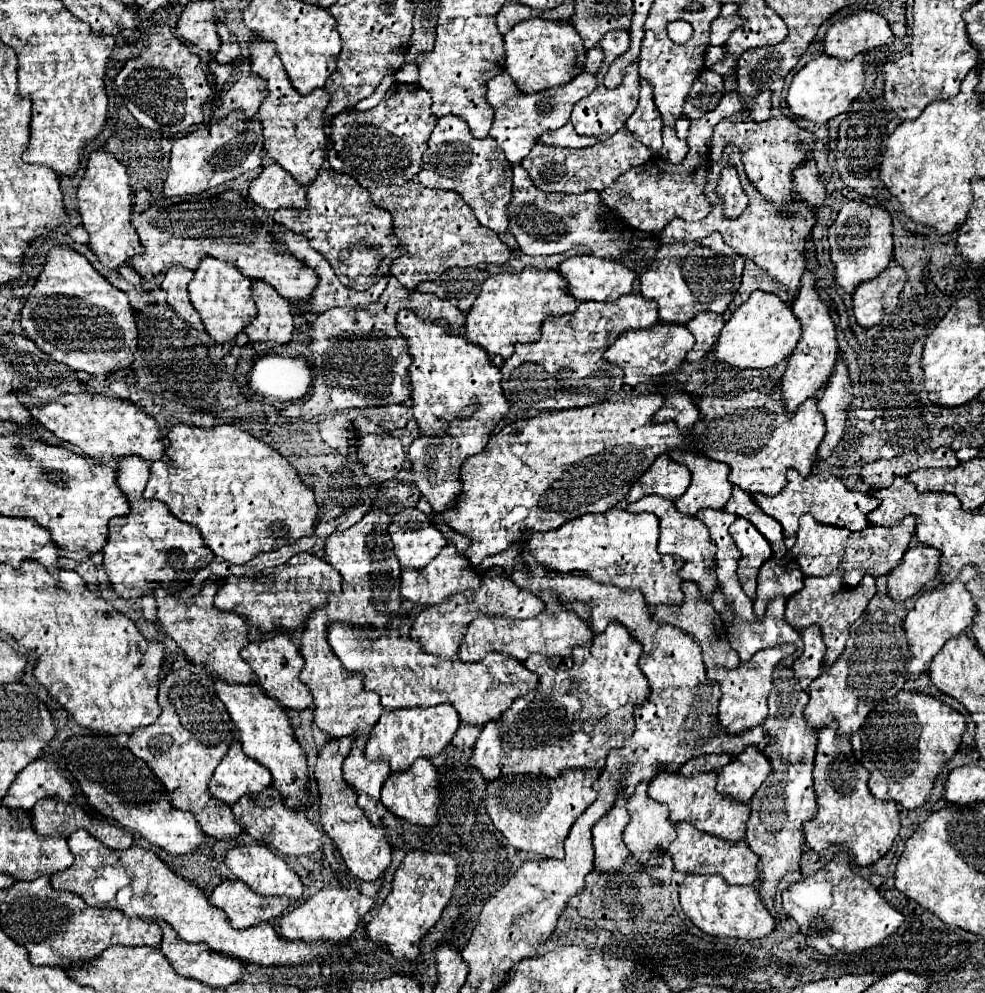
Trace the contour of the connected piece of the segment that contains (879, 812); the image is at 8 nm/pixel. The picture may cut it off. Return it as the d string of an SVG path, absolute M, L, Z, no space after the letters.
M837 725L825 727L817 733L819 745L815 755L815 793L817 815L803 825L807 845L813 851L823 851L831 845L845 845L853 853L855 865L873 865L893 845L899 833L899 805L895 801L881 801L869 793L869 773L853 757L849 739L837 737Z

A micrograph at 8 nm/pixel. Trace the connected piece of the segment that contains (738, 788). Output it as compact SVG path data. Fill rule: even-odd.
M749 747L719 771L717 791L741 803L749 803L749 799L761 787L763 779L769 773L771 773L769 759L757 749Z

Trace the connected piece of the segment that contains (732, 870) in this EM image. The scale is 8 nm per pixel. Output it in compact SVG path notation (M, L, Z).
M677 823L677 839L669 847L675 869L681 873L717 873L731 885L753 885L757 881L757 861L759 857L745 845L745 841L731 843L719 837L697 831L689 823Z

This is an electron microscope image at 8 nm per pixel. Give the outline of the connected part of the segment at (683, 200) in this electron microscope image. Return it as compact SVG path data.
M725 77L725 93L723 93L721 103L713 111L705 113L701 119L691 121L691 129L687 137L689 153L681 165L671 165L669 161L661 157L653 157L645 165L623 173L609 189L599 193L601 201L609 207L619 209L619 213L631 227L651 233L651 235L659 235L665 229L665 225L673 221L675 217L681 217L685 221L703 219L711 211L711 205L707 205L709 201L703 193L703 187L707 185L707 169L711 163L709 149L711 149L711 135L713 135L715 125L721 119L733 117L733 115L749 115L755 121L765 121L771 115L771 93L769 91L763 91L757 97L753 97L753 109L745 111L741 105L743 97L735 91L735 85L737 85L735 77Z

